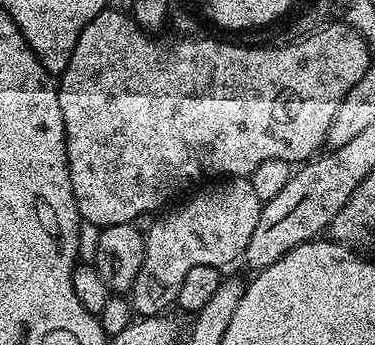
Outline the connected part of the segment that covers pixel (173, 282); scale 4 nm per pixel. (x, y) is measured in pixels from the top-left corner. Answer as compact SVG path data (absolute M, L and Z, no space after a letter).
M247 178L224 179L212 186L215 187L196 191L197 194L185 204L176 205L171 208L173 210L168 209L159 216L161 218L155 221L150 229L146 229L141 271L135 277L129 291L132 309L140 317L151 317L168 311L168 307L176 303L181 283L190 269L206 264L210 267L225 268L225 265L235 259L238 261L242 257L244 248L248 246L249 239L253 236L257 220L260 219L262 202L254 191L250 179Z

